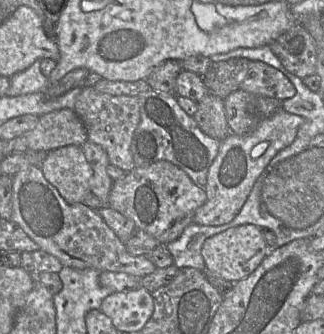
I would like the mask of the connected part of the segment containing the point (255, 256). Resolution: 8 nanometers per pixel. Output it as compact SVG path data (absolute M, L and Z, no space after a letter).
M253 224L232 227L215 234L207 238L202 246L206 270L232 283L248 277L255 271L269 251L270 248L263 237L262 229Z

